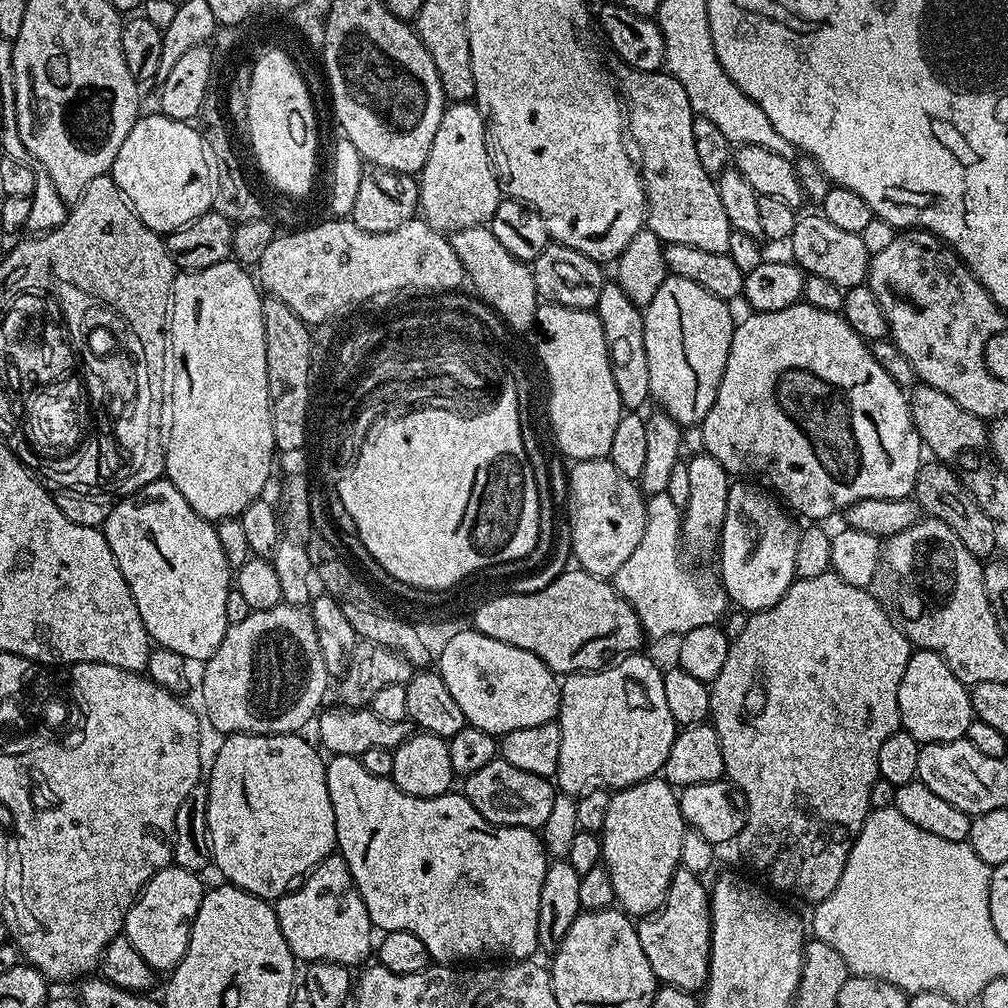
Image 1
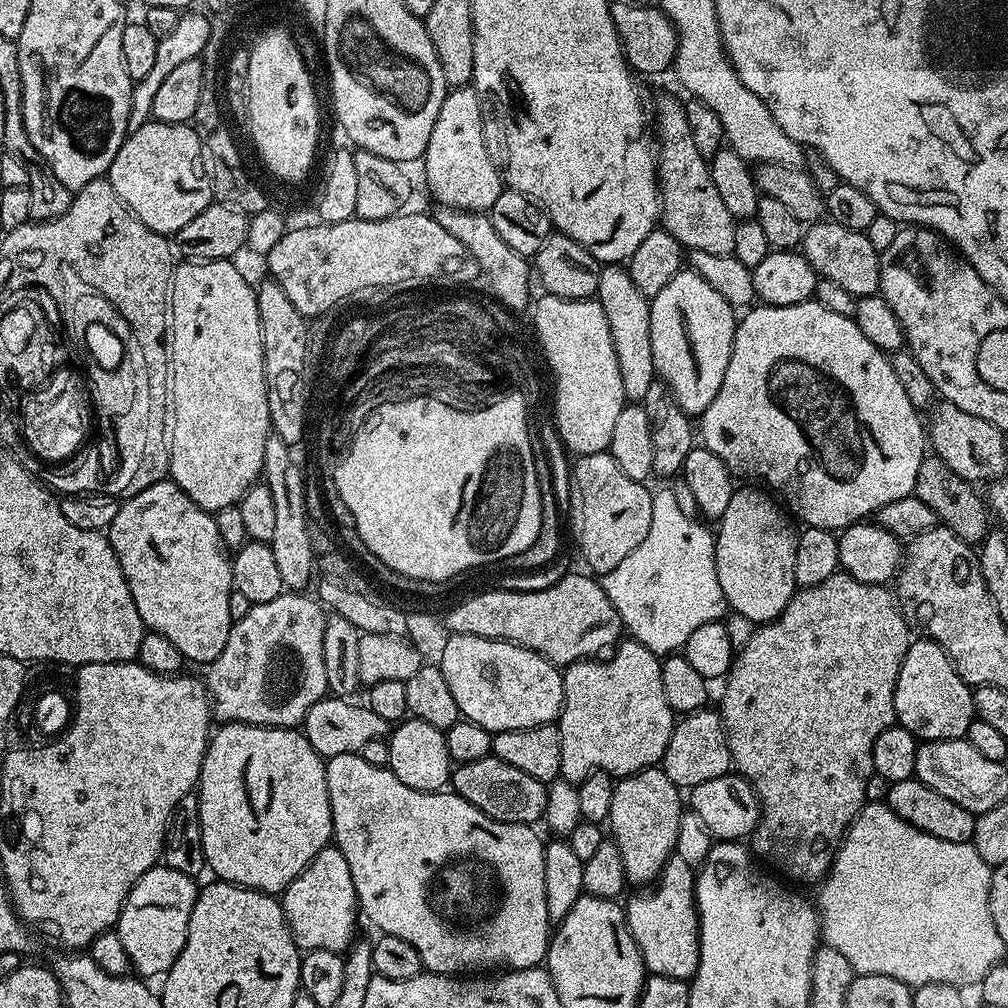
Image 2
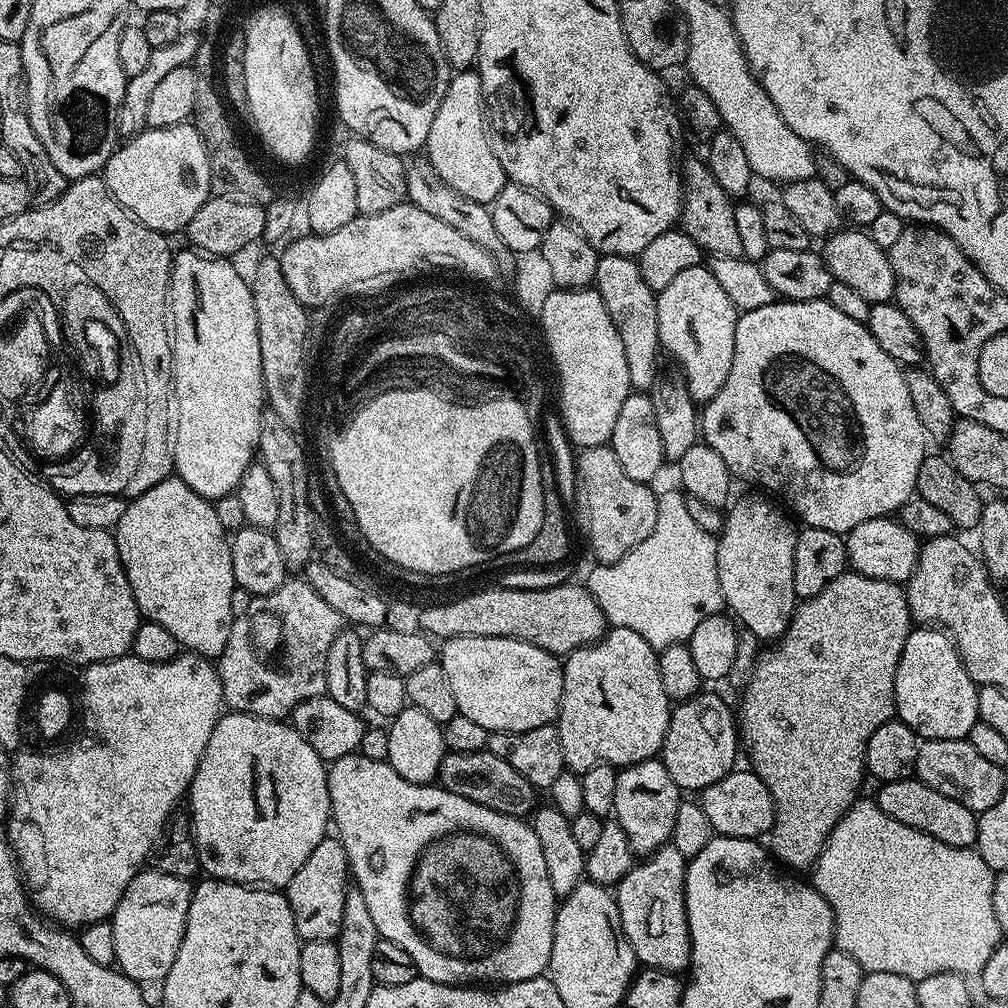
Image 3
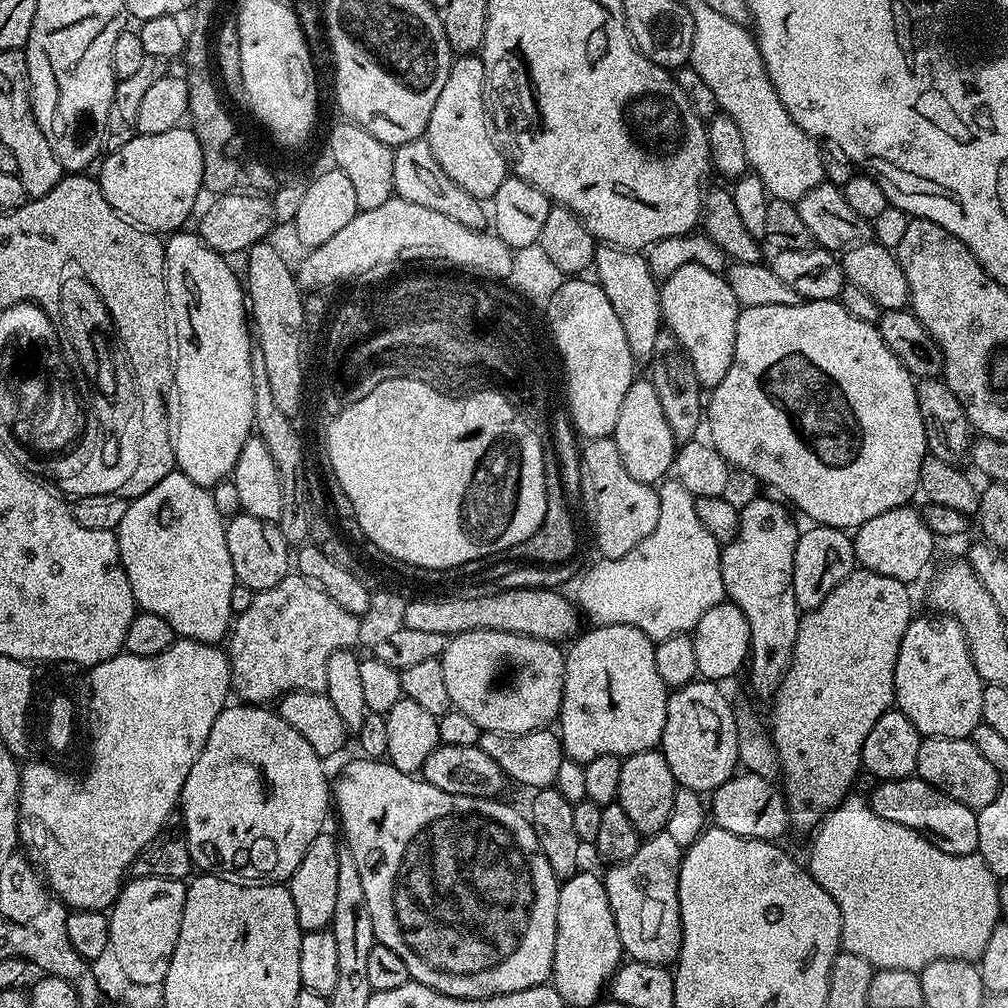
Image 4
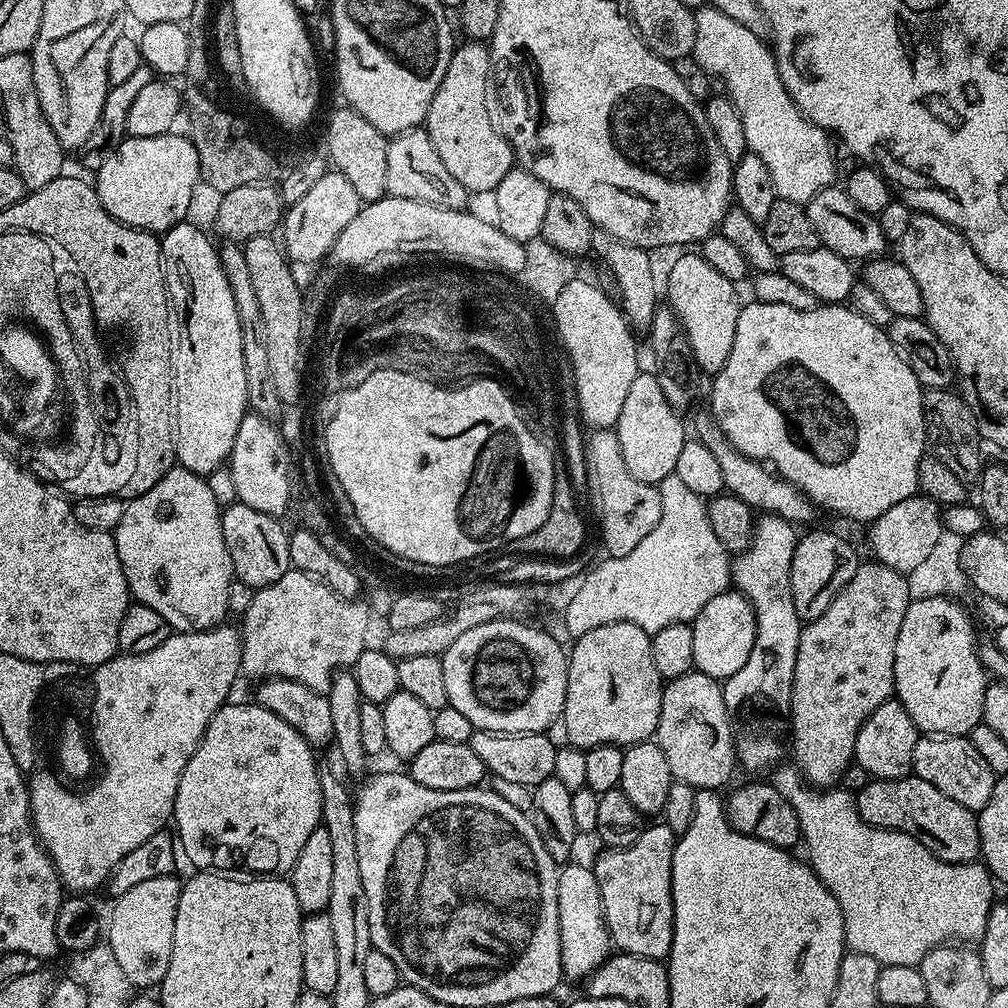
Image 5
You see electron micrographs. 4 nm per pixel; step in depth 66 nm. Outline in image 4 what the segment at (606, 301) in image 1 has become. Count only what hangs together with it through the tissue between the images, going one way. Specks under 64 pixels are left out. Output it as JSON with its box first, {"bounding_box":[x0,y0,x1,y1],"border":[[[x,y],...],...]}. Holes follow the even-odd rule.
{"bounding_box":[594,243,662,361],"border":[[[597,243],[594,279],[602,286],[602,290],[606,290],[610,306],[614,306],[614,314],[618,314],[618,323],[626,333],[626,343],[630,346],[633,357],[637,361],[651,361],[654,341],[662,331],[661,285],[657,276],[650,270],[647,255],[636,250],[616,248],[613,244]]]}

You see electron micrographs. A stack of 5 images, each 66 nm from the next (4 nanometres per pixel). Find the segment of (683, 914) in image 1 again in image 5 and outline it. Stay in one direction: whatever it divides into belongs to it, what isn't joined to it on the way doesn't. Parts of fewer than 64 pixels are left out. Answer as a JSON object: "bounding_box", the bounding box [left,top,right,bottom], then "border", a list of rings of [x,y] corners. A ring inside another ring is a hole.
{"bounding_box":[594,822,677,961],"border":[[[663,822],[657,824],[649,823],[641,832],[638,842],[634,842],[634,846],[626,846],[625,848],[613,848],[611,850],[601,851],[601,856],[594,863],[594,871],[598,878],[598,886],[602,894],[602,906],[604,907],[604,921],[608,927],[608,935],[611,943],[615,945],[619,951],[629,952],[635,956],[642,958],[650,958],[651,960],[663,961],[667,957],[672,939],[674,938],[674,906],[672,905],[672,859],[674,858],[674,850],[676,849],[677,833],[670,830],[670,826]]]}

